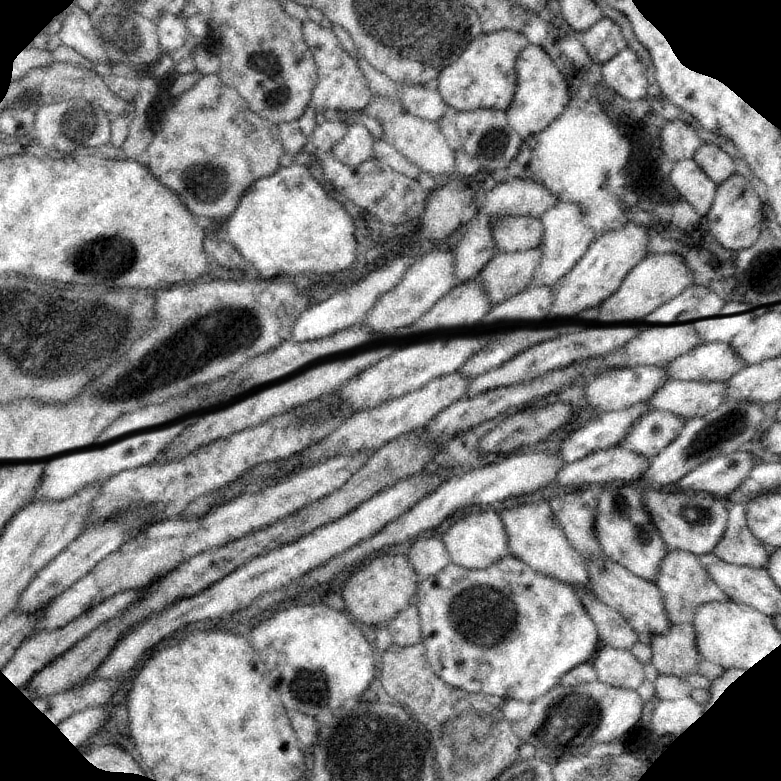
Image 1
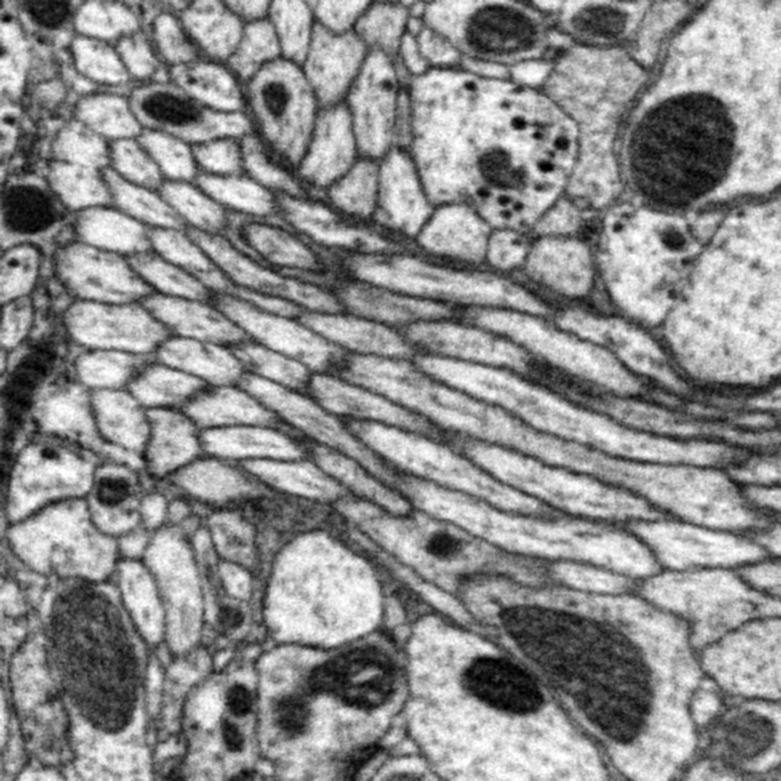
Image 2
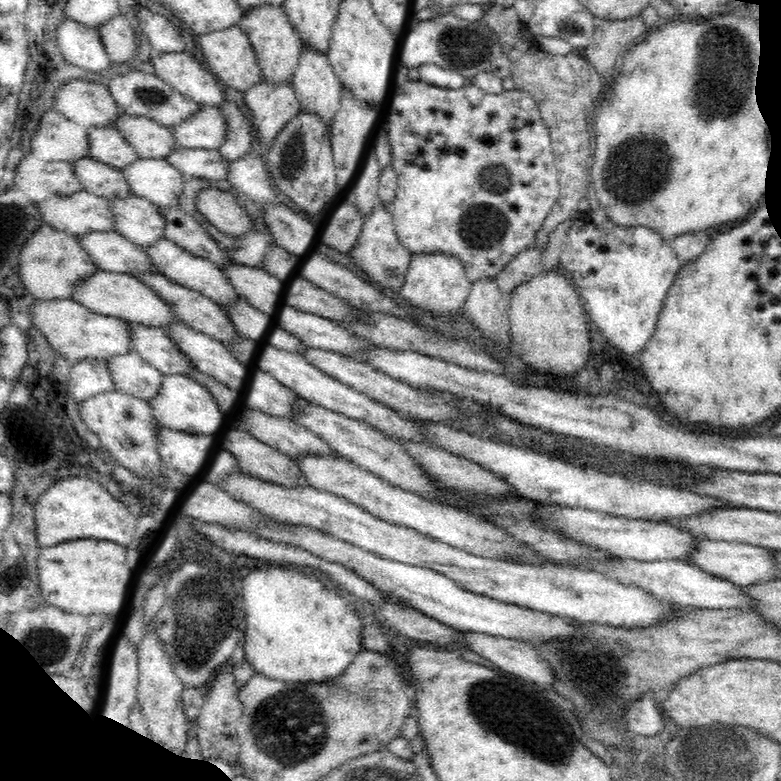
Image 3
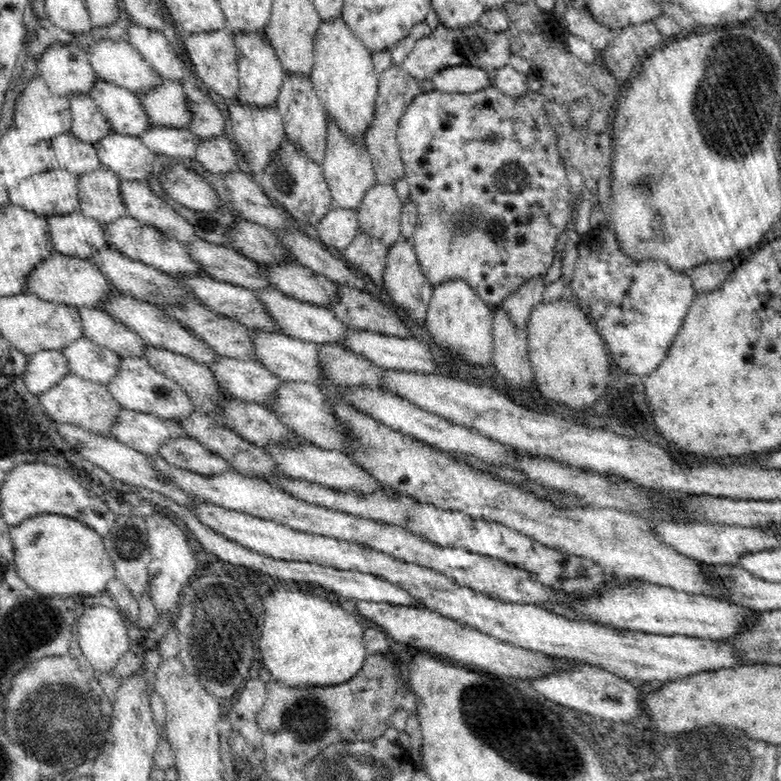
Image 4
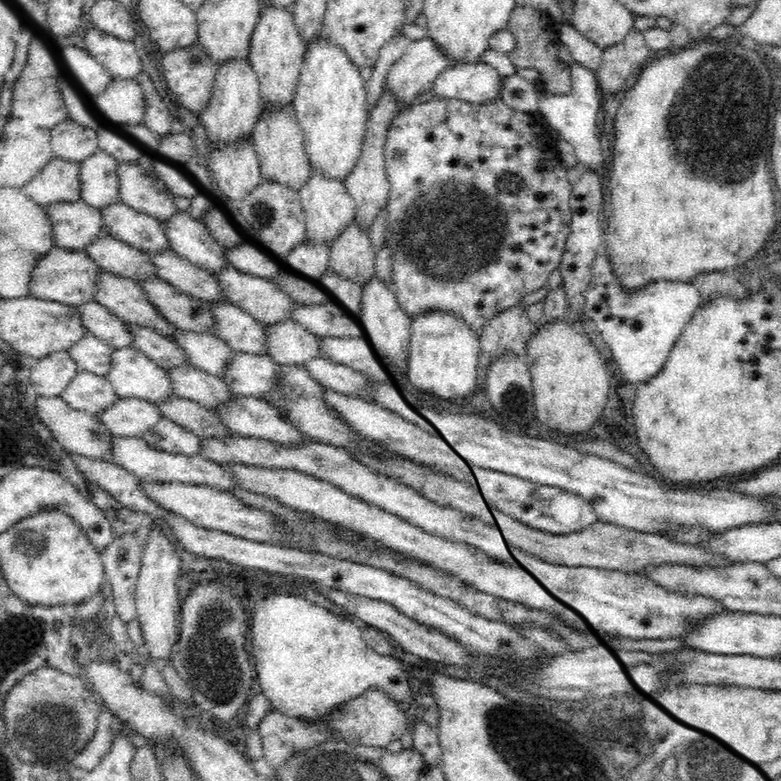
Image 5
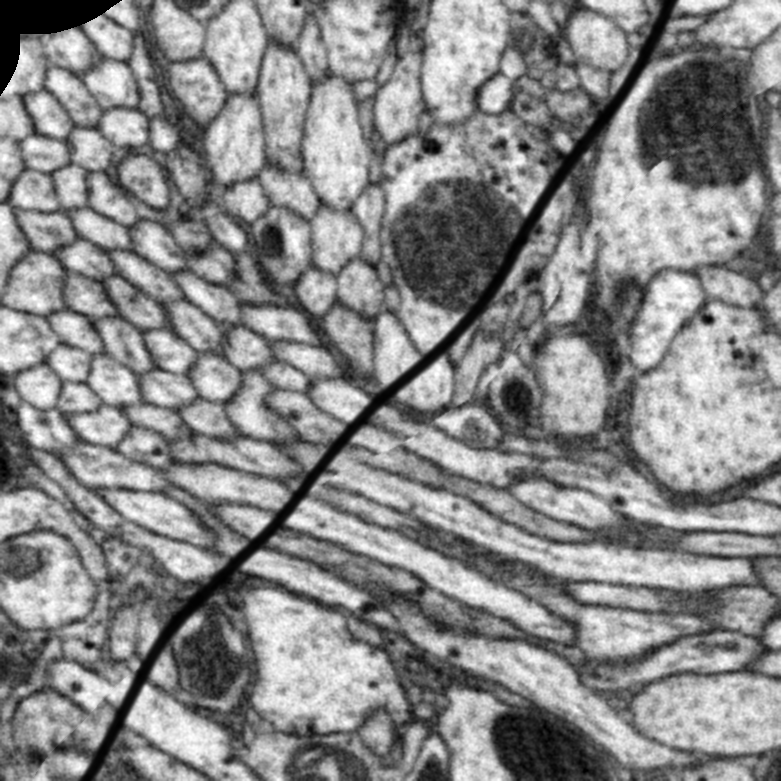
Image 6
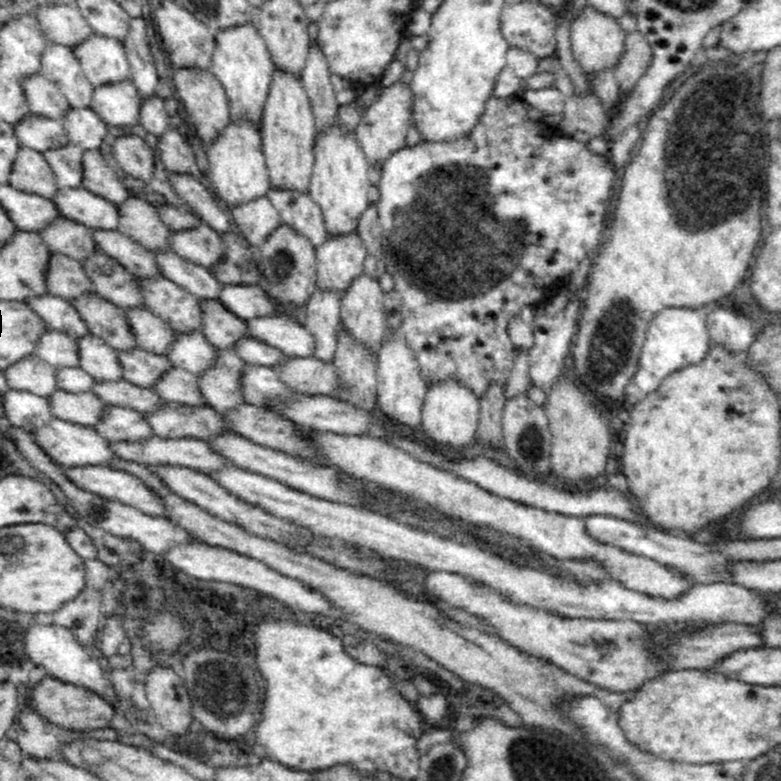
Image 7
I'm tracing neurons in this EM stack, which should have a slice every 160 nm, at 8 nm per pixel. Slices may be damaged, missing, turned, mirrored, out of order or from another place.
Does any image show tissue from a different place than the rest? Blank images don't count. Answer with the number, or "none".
none

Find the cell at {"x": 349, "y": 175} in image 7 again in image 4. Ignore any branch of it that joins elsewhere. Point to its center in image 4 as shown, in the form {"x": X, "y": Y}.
{"x": 345, "y": 81}

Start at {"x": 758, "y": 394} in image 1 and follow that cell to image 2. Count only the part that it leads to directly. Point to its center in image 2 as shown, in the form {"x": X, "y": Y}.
{"x": 108, "y": 114}

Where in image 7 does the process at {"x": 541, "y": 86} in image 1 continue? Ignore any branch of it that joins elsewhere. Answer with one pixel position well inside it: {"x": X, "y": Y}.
{"x": 13, "y": 500}

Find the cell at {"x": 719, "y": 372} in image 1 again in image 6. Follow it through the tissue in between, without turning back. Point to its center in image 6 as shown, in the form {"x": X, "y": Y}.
{"x": 50, "y": 119}

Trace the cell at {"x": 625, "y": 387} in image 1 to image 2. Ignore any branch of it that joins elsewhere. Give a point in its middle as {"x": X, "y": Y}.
{"x": 197, "y": 209}

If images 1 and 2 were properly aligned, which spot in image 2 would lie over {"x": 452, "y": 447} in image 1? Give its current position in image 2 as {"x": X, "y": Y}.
{"x": 406, "y": 294}

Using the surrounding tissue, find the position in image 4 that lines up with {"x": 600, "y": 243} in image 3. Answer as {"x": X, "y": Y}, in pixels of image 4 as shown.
{"x": 613, "y": 254}

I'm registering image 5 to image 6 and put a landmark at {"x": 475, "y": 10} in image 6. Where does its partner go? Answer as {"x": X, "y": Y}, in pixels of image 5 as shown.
{"x": 474, "y": 1}

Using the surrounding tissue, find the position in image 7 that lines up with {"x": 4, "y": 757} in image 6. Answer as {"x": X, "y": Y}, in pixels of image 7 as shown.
{"x": 2, "y": 734}

